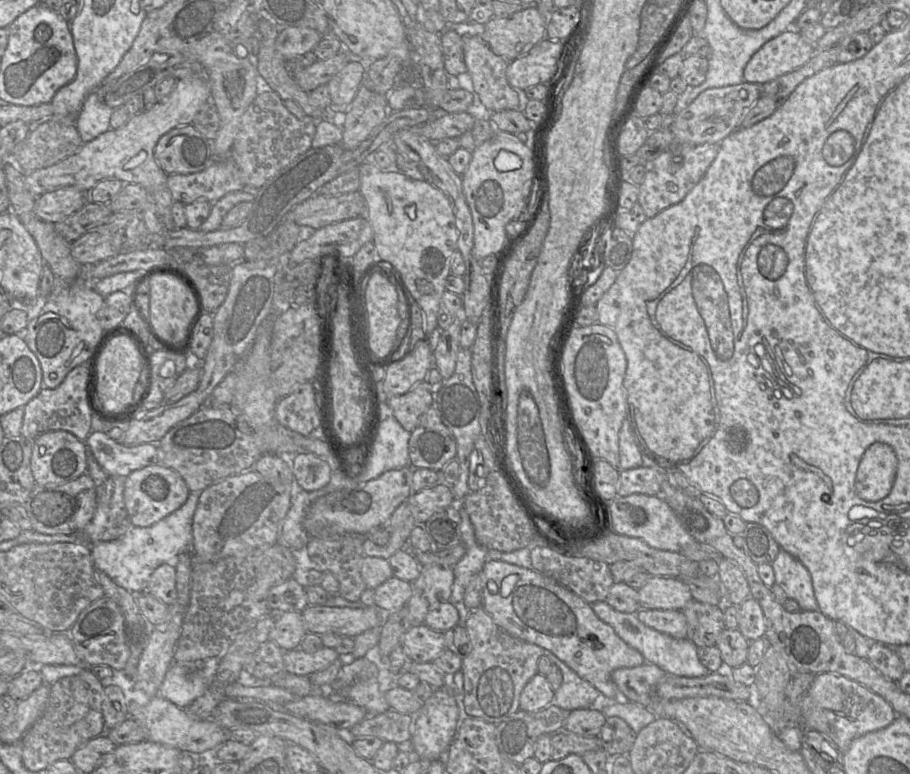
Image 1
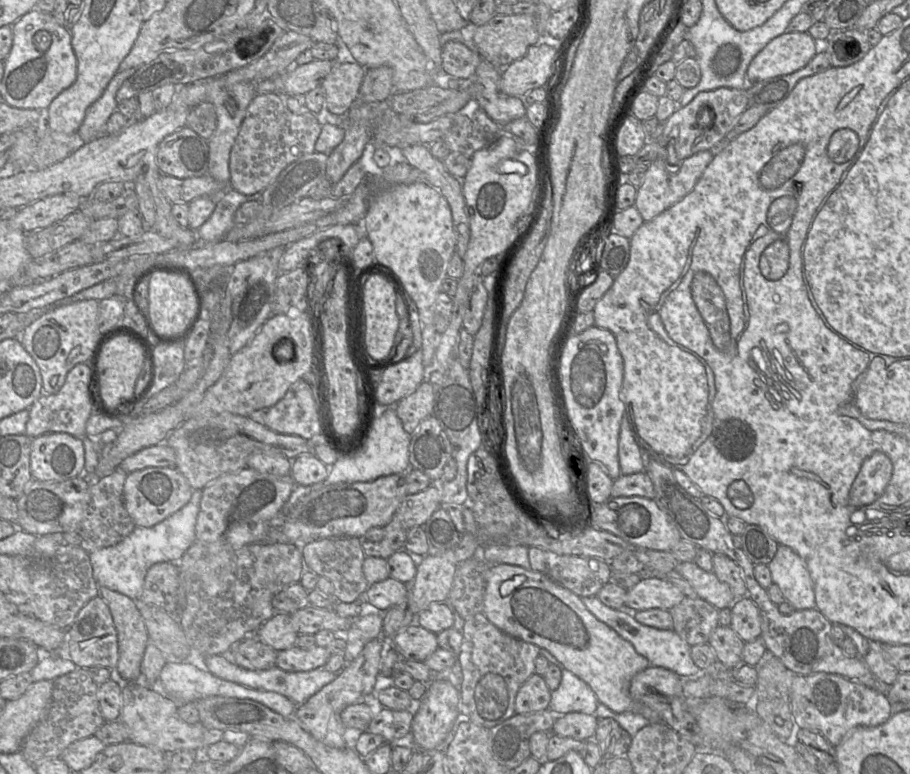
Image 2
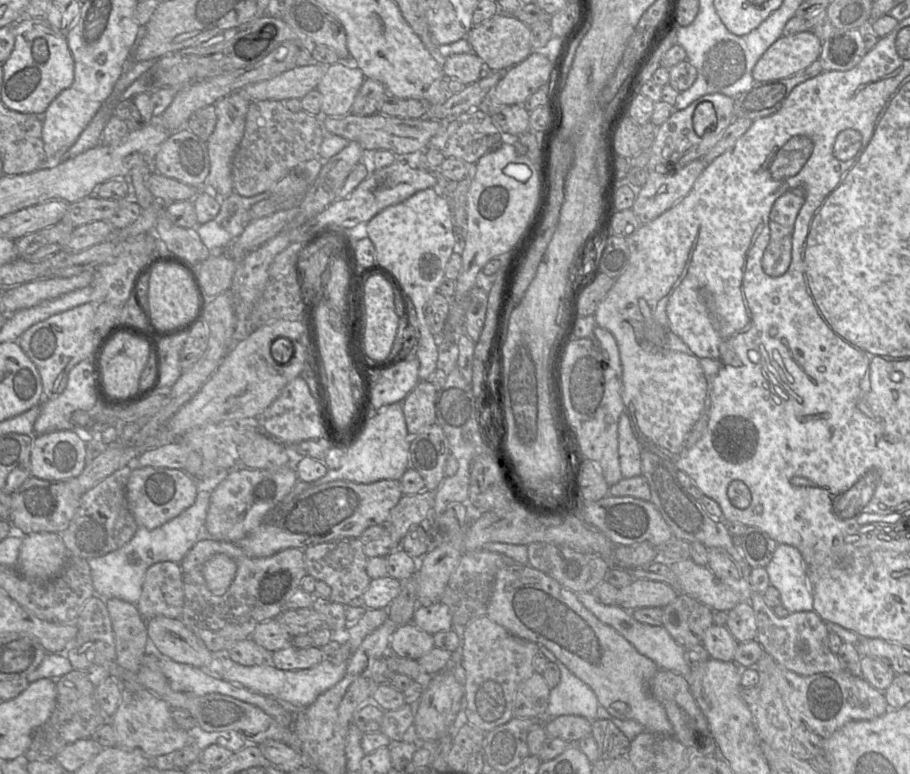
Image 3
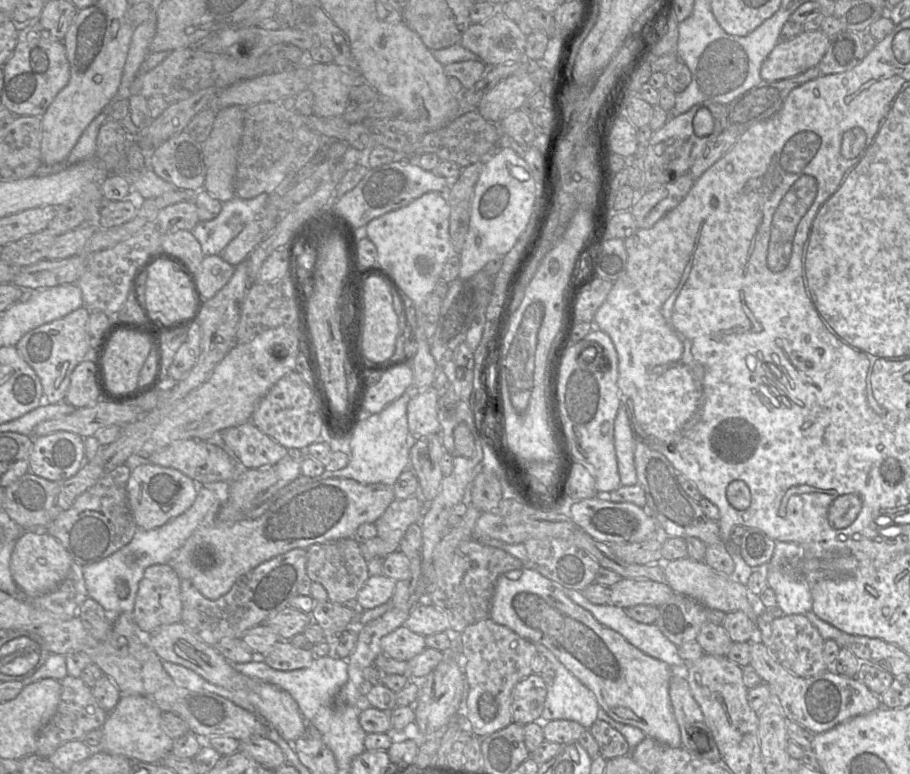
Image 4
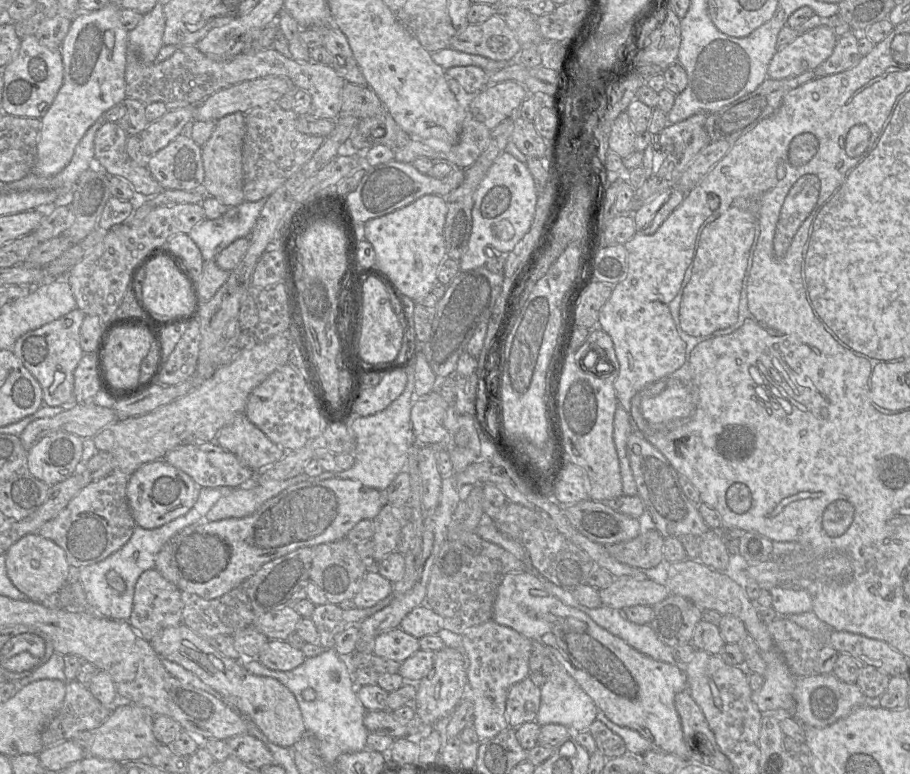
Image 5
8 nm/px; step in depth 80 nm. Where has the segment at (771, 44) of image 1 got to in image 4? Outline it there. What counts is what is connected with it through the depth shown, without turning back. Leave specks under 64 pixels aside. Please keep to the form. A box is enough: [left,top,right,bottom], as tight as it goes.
[762,30,829,81]

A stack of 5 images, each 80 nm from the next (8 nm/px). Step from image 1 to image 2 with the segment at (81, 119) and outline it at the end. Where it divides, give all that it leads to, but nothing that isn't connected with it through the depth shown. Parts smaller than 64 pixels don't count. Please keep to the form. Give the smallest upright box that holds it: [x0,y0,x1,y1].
[77,68,135,143]

